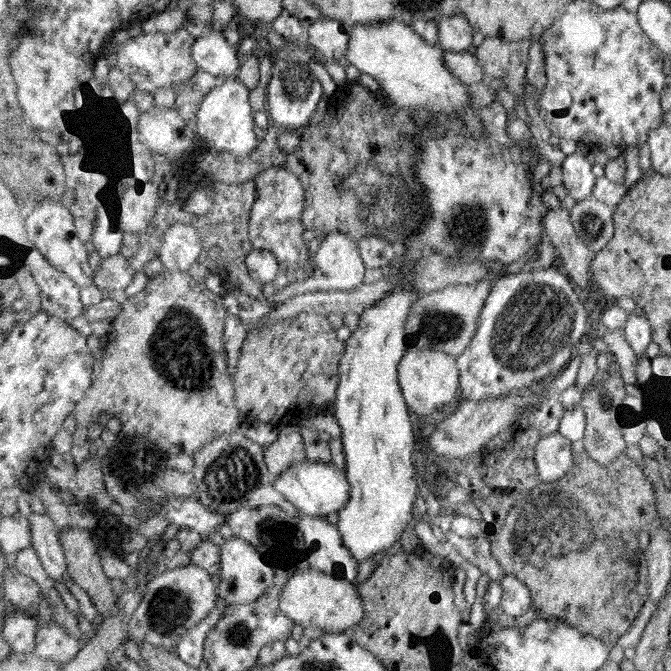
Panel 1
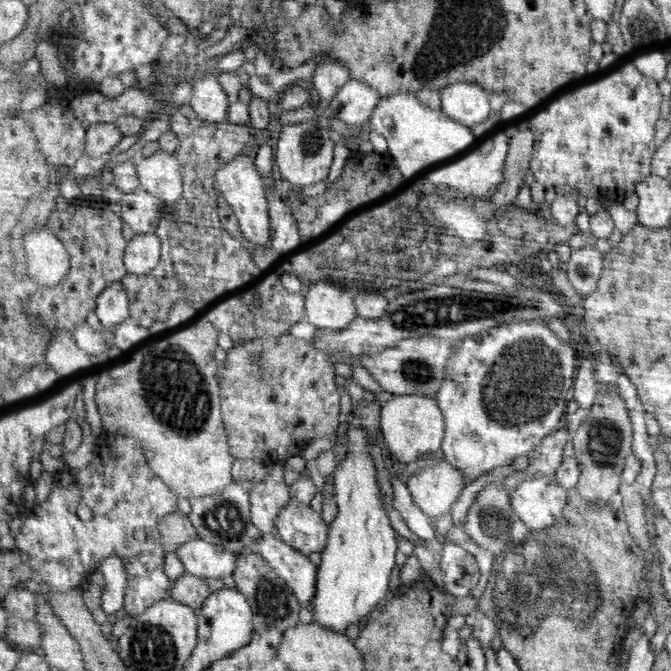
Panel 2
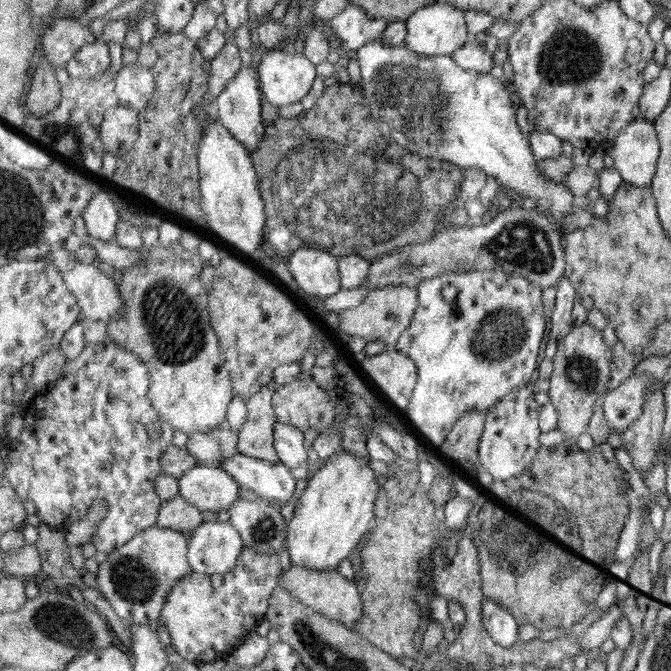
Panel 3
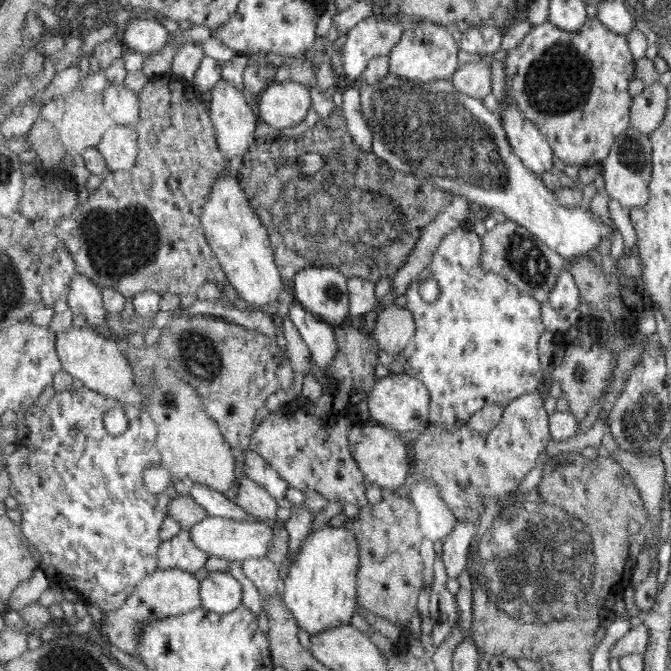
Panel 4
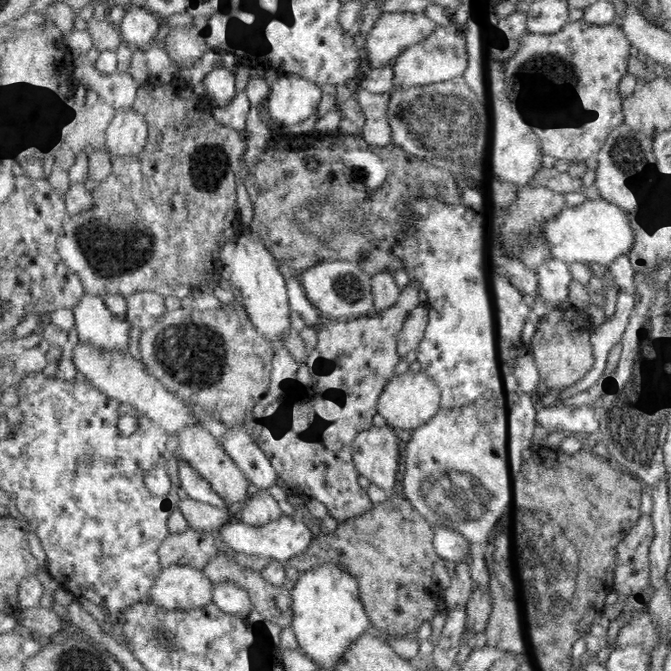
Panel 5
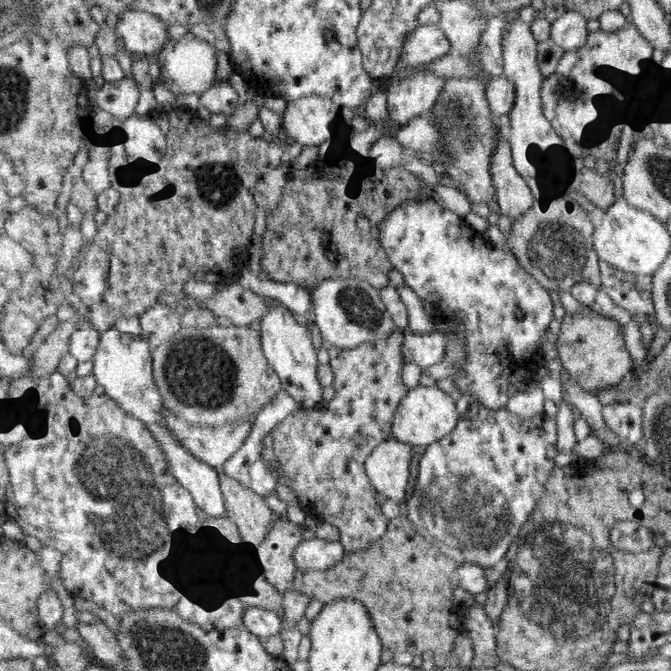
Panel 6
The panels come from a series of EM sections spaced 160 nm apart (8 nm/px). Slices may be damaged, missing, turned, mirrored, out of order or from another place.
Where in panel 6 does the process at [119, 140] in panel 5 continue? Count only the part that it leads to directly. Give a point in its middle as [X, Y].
[145, 144]

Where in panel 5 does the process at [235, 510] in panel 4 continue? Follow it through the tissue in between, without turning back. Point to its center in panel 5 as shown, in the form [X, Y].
[194, 483]

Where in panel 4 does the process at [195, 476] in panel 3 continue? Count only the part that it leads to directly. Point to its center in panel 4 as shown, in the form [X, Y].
[225, 538]

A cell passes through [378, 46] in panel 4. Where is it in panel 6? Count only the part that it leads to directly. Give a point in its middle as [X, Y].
[429, 42]

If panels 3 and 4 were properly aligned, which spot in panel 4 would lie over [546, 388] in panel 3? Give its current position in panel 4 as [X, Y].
[553, 403]

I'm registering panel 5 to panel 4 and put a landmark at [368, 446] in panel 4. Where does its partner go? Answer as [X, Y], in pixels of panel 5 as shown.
[373, 445]

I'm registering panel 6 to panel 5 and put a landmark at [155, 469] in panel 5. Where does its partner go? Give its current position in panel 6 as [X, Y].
[174, 491]

